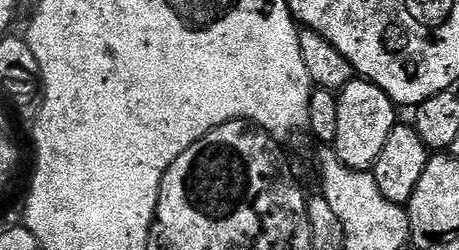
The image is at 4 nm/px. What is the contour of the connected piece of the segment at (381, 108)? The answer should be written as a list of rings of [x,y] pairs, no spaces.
[[[355,78],[337,96],[339,102],[339,134],[335,151],[337,157],[347,166],[358,170],[372,169],[391,130],[399,122],[398,109],[386,92],[379,90],[370,80]]]

